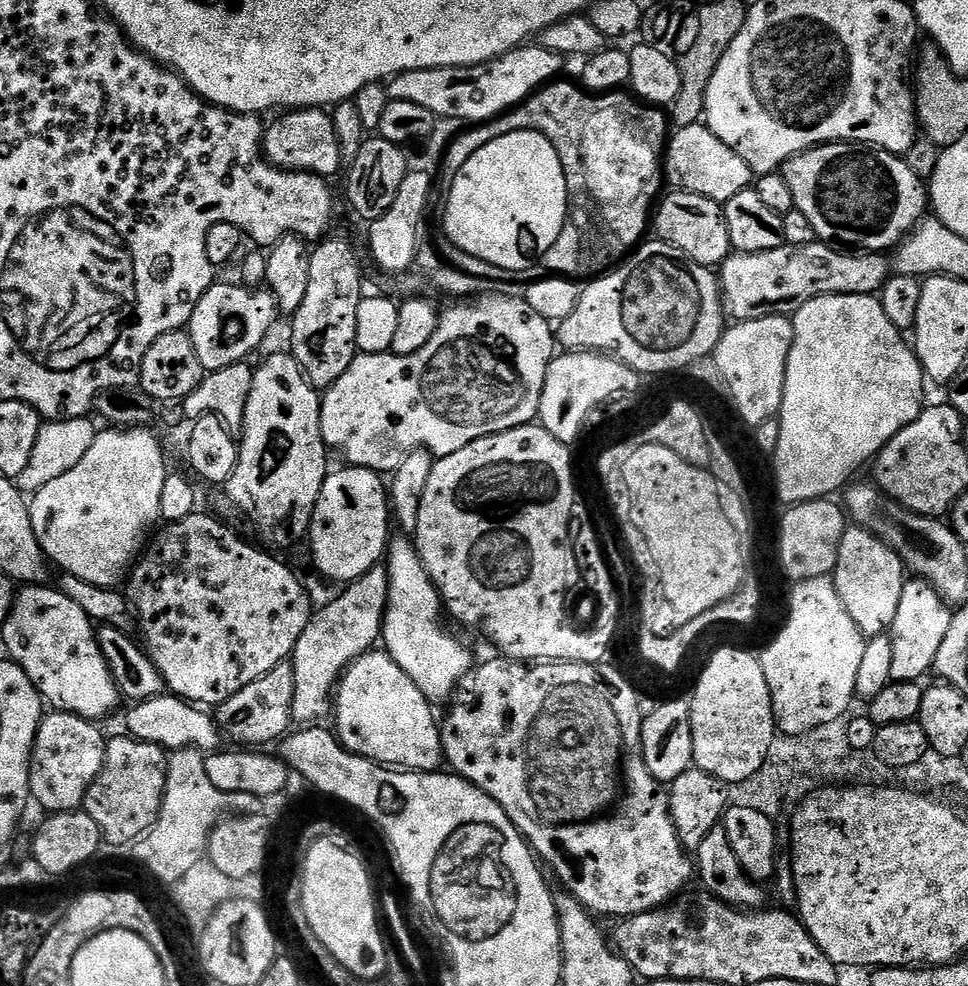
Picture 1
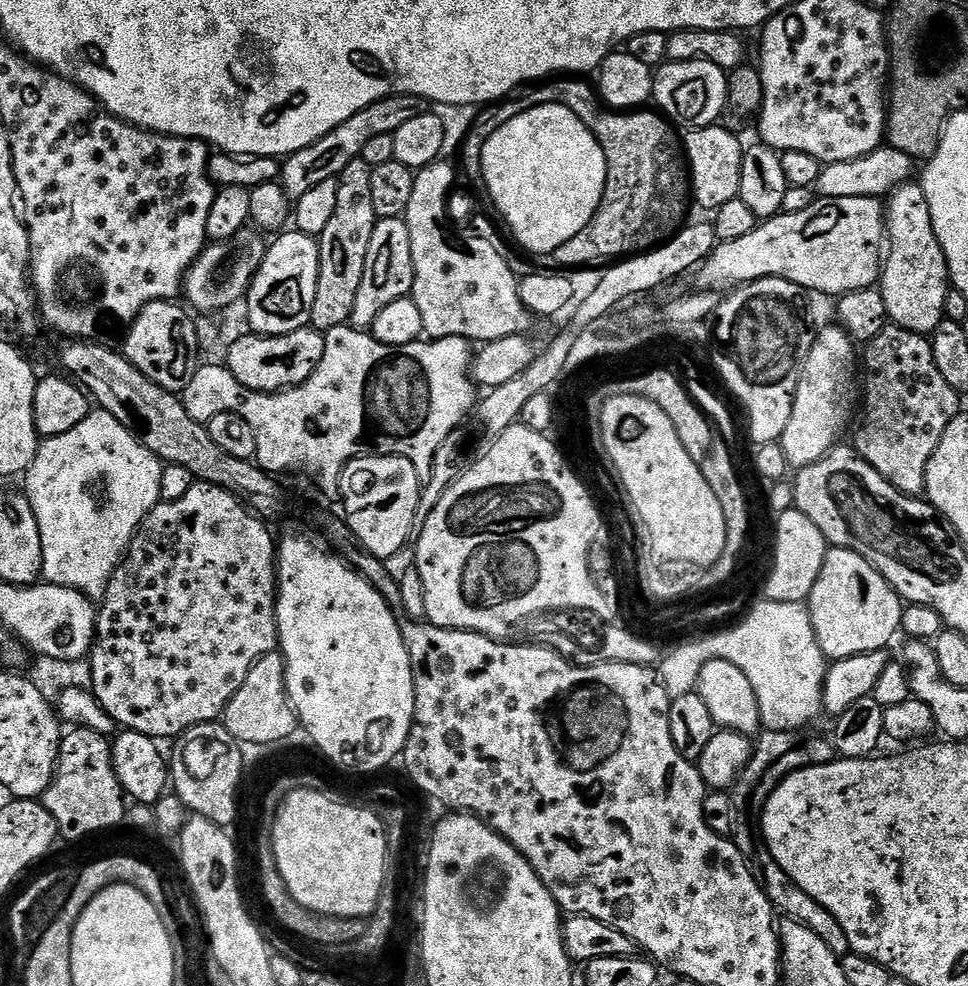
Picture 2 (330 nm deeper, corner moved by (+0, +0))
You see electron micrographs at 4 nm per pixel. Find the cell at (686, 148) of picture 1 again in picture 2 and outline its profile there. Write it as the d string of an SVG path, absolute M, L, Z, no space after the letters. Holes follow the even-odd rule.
M723 126L710 128L698 128L687 133L682 140L682 147L686 153L686 167L690 173L690 196L700 208L715 210L726 206L726 202L737 199L740 194L742 182L742 158L744 157L745 145L740 144L741 137L737 133L729 132Z

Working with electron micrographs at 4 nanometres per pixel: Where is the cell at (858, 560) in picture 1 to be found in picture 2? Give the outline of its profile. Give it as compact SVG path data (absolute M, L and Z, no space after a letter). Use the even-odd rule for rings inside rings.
M829 547L822 562L822 570L818 574L818 582L814 582L814 590L808 596L806 607L816 636L824 647L824 655L829 661L835 662L854 658L854 654L885 651L889 647L887 644L895 638L896 632L898 636L901 631L900 623L906 604L892 589L890 582L886 582L886 578L882 578L882 574L878 574L878 570L870 566L870 562L866 562L866 558L862 558L854 550Z

